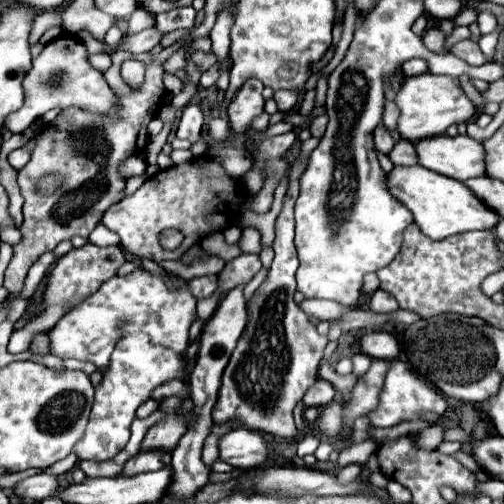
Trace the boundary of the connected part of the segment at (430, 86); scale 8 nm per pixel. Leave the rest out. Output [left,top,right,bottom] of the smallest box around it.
[396,73,476,143]

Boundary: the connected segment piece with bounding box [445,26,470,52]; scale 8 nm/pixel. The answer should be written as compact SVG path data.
M458 26L453 30L452 34L445 39L445 48L449 52L456 42L468 38L470 38L470 30L468 26Z

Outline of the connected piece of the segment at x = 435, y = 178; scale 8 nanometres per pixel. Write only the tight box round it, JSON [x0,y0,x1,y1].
[388,165,500,239]

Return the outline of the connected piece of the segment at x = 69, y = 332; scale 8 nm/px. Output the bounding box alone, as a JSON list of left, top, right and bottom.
[48,267,196,369]

